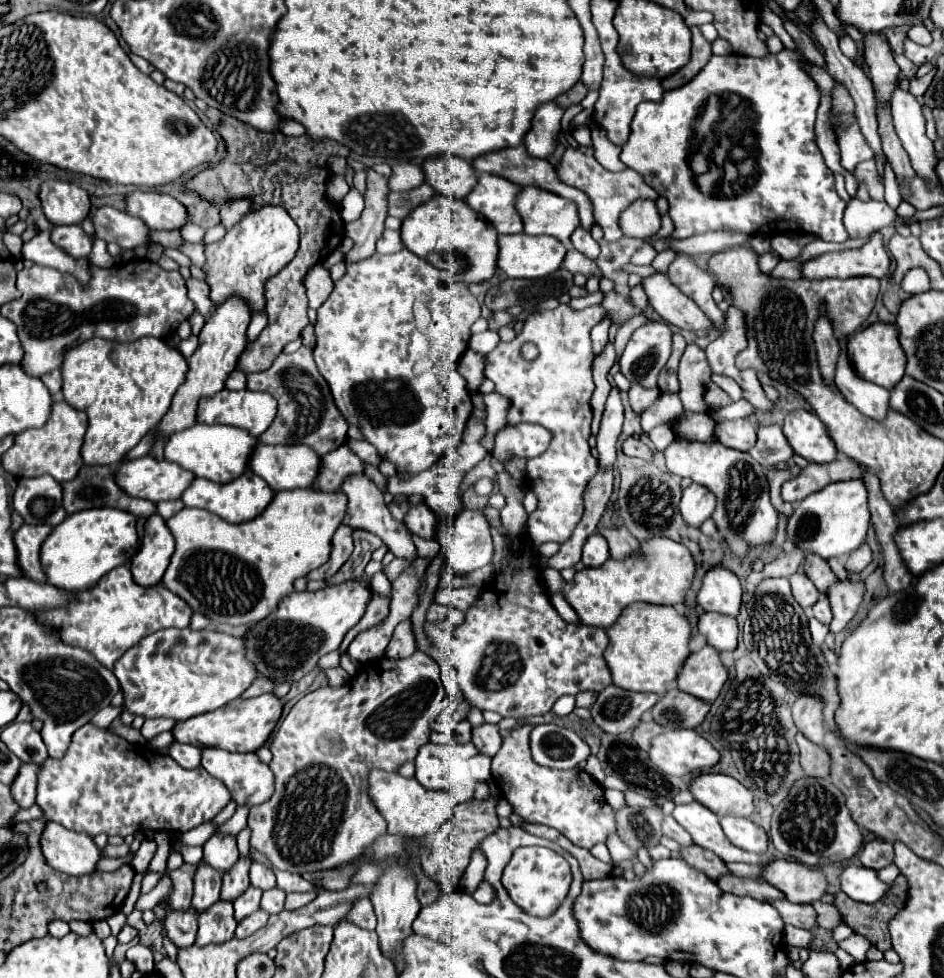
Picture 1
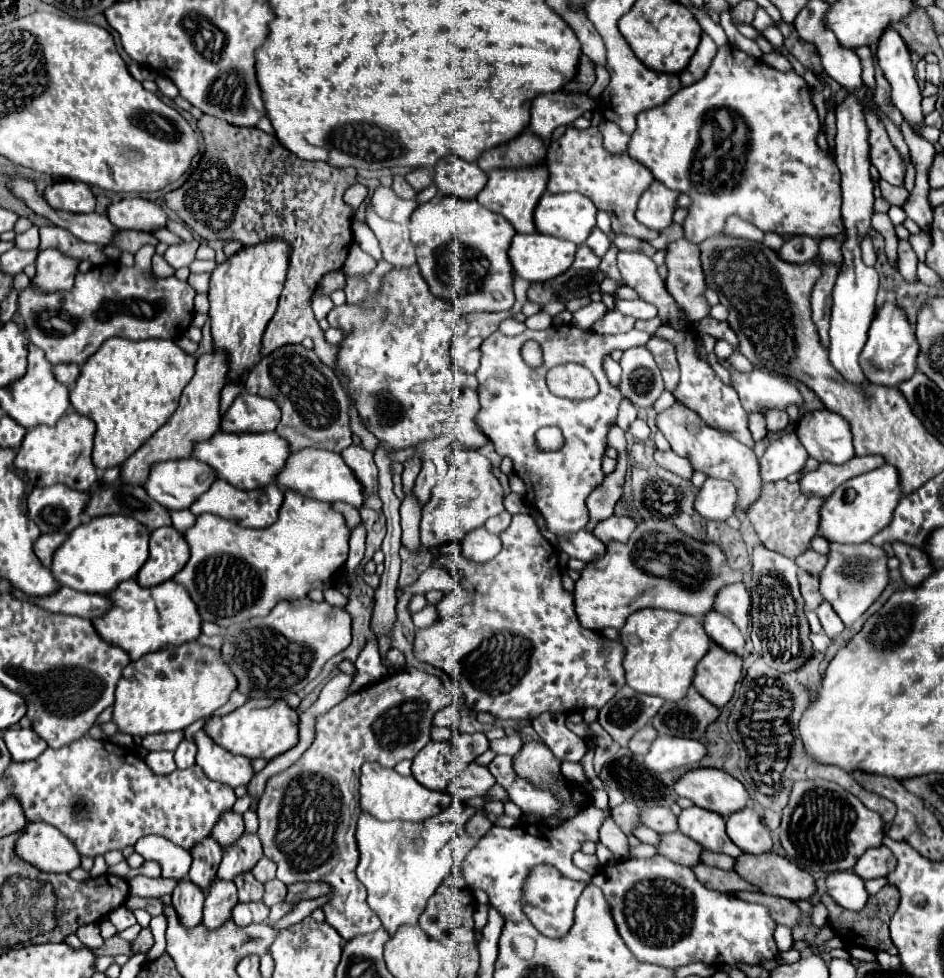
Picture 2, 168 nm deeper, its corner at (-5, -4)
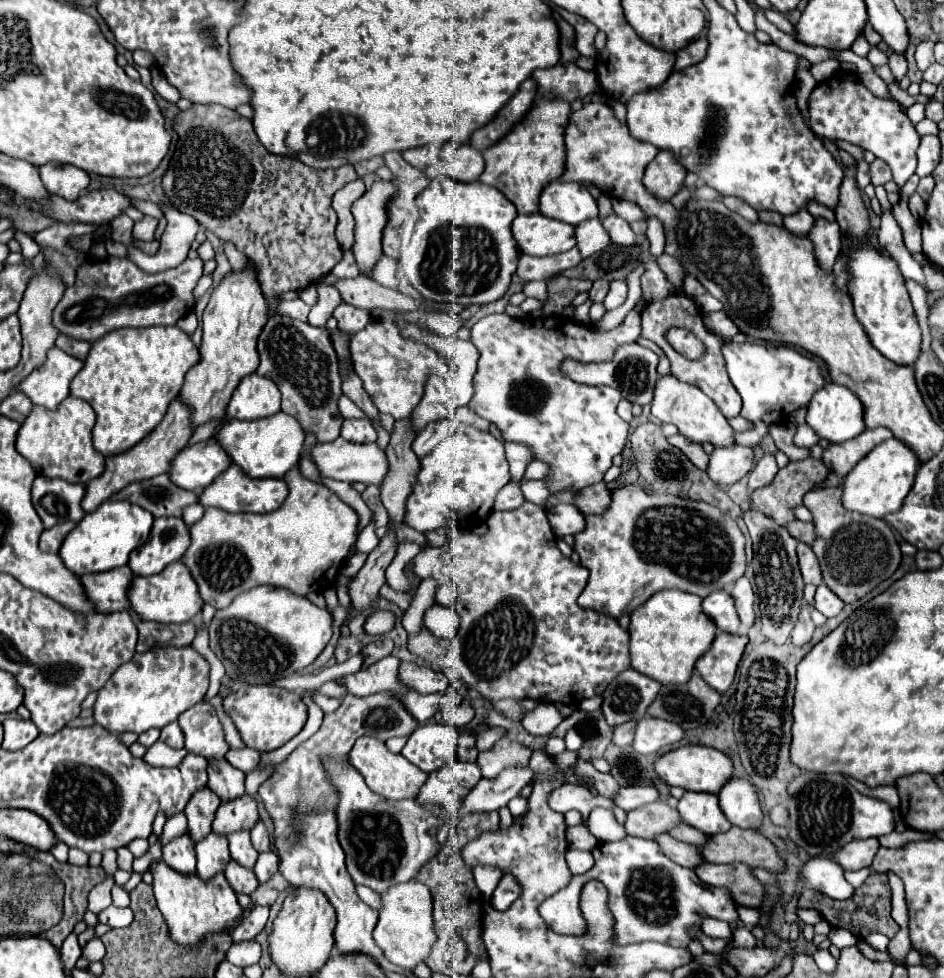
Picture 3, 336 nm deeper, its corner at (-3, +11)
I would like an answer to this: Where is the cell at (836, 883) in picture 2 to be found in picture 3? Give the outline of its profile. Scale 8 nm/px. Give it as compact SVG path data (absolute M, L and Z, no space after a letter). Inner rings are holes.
M810 858L802 866L800 876L812 890L818 890L834 900L846 900L854 892L854 888L844 880L844 870L828 858Z

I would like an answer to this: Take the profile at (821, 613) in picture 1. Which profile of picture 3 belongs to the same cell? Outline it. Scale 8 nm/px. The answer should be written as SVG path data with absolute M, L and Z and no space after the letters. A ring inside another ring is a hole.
M820 584L818 590L816 590L814 608L820 610L826 618L832 618L832 616L838 616L838 614L842 612L844 602L842 602L826 584Z

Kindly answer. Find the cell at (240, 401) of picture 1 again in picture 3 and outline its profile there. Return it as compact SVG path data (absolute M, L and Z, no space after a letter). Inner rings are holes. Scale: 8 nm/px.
M250 374L242 378L234 390L230 404L226 408L226 418L238 420L260 420L280 412L280 390L278 386L264 376Z

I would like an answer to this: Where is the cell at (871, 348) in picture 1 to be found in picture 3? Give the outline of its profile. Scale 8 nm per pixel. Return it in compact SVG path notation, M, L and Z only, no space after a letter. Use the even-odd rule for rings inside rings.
M866 240L858 248L850 250L848 256L848 294L854 304L856 318L866 328L872 344L892 362L900 366L912 366L920 356L922 334L920 326L904 284L904 276L898 270L898 264L884 256L878 248Z

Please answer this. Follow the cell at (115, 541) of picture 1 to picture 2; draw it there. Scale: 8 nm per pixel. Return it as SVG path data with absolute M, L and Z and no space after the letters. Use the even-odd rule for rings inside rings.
M102 515L78 525L58 547L52 559L52 575L60 585L84 593L104 595L118 583L136 577L148 559L148 529L126 515Z

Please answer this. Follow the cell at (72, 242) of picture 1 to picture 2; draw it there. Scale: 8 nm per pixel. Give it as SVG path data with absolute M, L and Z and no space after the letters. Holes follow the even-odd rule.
M44 249L38 255L36 277L32 279L42 291L68 291L74 285L80 259L64 255L60 249Z

